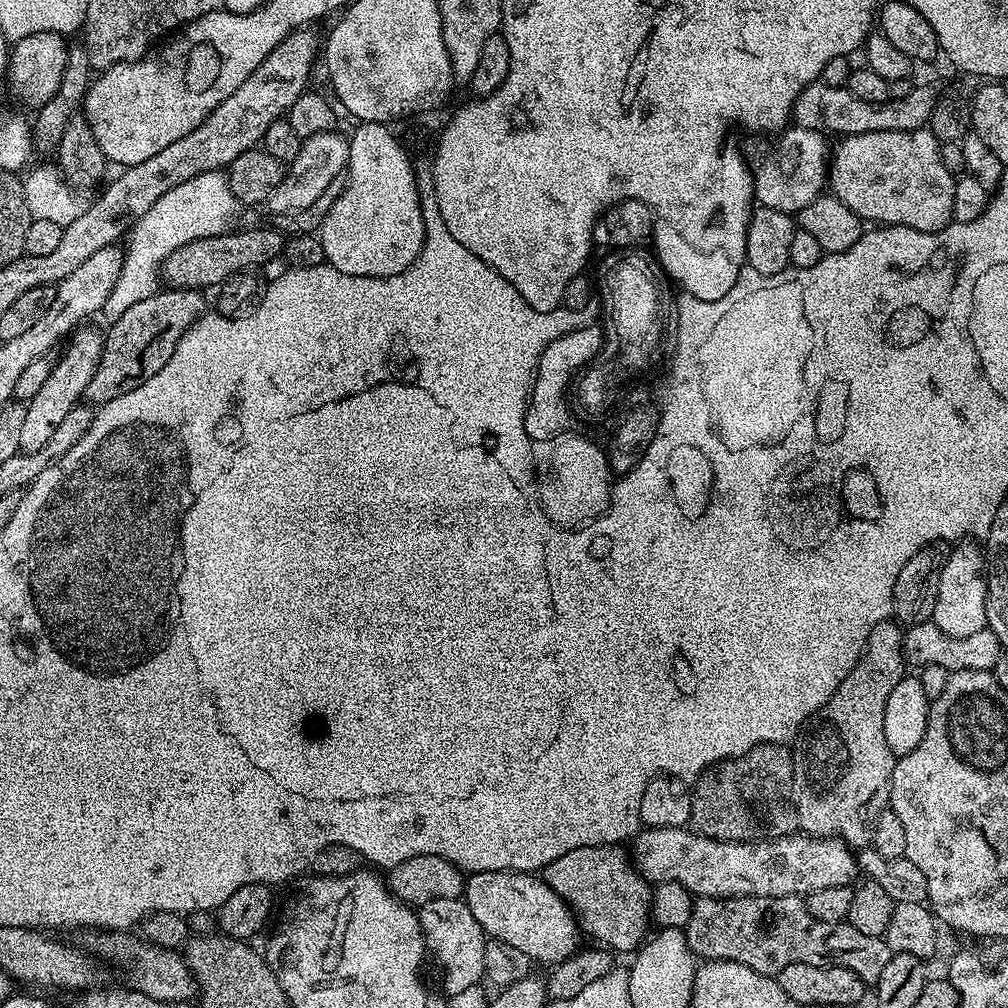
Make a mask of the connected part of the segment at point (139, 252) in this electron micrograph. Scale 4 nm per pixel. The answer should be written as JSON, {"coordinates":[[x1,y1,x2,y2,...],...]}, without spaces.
{"coordinates":[[223,171,207,172,190,178,190,182,182,182,182,186,174,186,174,190,166,190,142,218,138,218,127,233,126,251,122,274,118,278,118,286,110,294,103,315,109,321,122,318,134,302,142,302,142,298,150,298,162,284,162,269,166,258,178,250,178,246,186,246,195,240,222,236,233,227,236,220,238,202,228,185,228,177]]}

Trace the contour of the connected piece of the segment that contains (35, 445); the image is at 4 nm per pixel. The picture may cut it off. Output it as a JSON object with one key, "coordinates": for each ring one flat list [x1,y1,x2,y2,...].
{"coordinates":[[81,326,67,337,63,345,64,353,55,357,46,383,34,398,27,401,26,419,22,426,21,452,33,452,42,450,50,438,54,438,54,430,62,423,62,418,70,414,70,410,81,403,86,386,90,386,90,378,94,378,94,370,104,353,105,333,95,332,92,326]]}

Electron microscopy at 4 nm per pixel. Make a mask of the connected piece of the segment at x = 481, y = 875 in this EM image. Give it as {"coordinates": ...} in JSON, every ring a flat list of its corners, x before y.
{"coordinates":[[473,872,464,885,464,903,470,906,485,937,522,950,537,965,555,966,581,947,582,929,572,909,539,875,531,872]]}

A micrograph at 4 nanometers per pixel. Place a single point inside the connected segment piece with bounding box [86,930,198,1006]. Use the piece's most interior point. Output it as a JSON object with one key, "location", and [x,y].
{"location":[161,973]}

